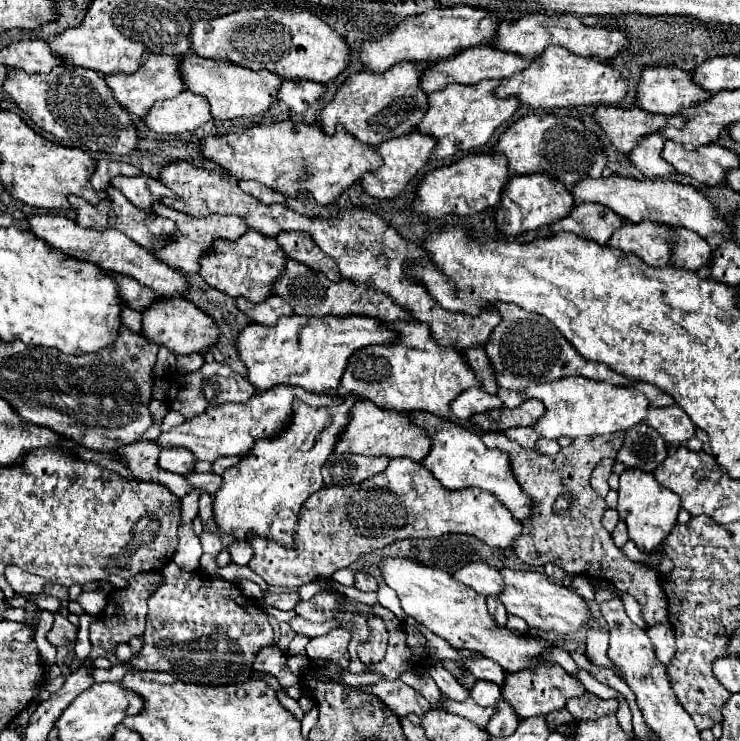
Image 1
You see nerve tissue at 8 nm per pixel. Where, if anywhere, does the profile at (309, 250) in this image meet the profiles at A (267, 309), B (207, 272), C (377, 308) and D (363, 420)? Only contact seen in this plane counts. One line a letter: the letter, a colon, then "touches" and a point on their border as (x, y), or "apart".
A: apart
B: touches (281, 248)
C: touches (314, 270)
D: apart

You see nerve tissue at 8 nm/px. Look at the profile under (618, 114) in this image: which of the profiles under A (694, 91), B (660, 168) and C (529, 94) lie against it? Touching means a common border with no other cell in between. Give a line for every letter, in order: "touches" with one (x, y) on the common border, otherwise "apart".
A: touches (658, 113)
B: touches (643, 138)
C: touches (607, 105)

